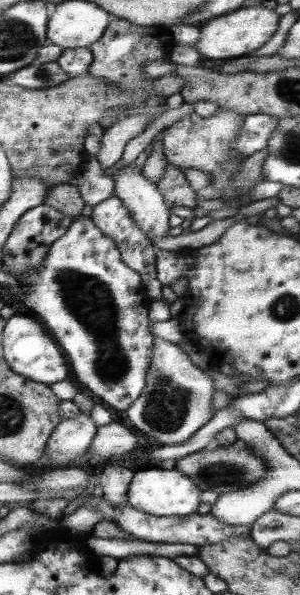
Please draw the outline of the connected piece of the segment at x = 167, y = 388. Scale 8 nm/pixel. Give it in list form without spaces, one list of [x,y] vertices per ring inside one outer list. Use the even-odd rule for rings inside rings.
[[[156,337],[152,348],[151,365],[147,369],[146,387],[142,395],[126,410],[125,421],[133,430],[154,438],[161,446],[177,445],[189,440],[207,424],[212,415],[212,393],[214,393],[212,379],[201,368],[194,367],[188,355],[182,353],[176,344]]]

